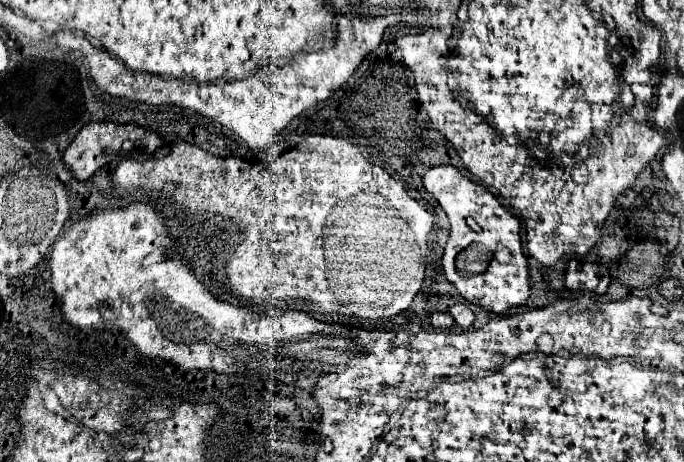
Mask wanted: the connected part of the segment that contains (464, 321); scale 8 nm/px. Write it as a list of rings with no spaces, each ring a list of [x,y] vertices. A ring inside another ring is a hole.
[[[457,303],[457,305],[453,305],[449,313],[453,315],[455,323],[457,323],[459,327],[463,327],[463,329],[465,329],[465,327],[469,327],[469,325],[475,321],[475,315],[473,315],[471,307],[469,307],[469,305],[465,305],[465,303]]]

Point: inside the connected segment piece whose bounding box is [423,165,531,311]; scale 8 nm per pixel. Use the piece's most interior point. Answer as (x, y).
(478, 221)

